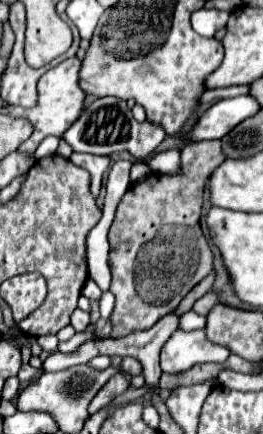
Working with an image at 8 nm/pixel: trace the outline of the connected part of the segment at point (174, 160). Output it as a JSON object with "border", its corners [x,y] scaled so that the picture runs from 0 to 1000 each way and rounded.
{"border":[[[681,346],[605,350],[559,378],[582,387],[582,396],[612,396],[612,401],[673,401],[673,396],[688,396]]]}

